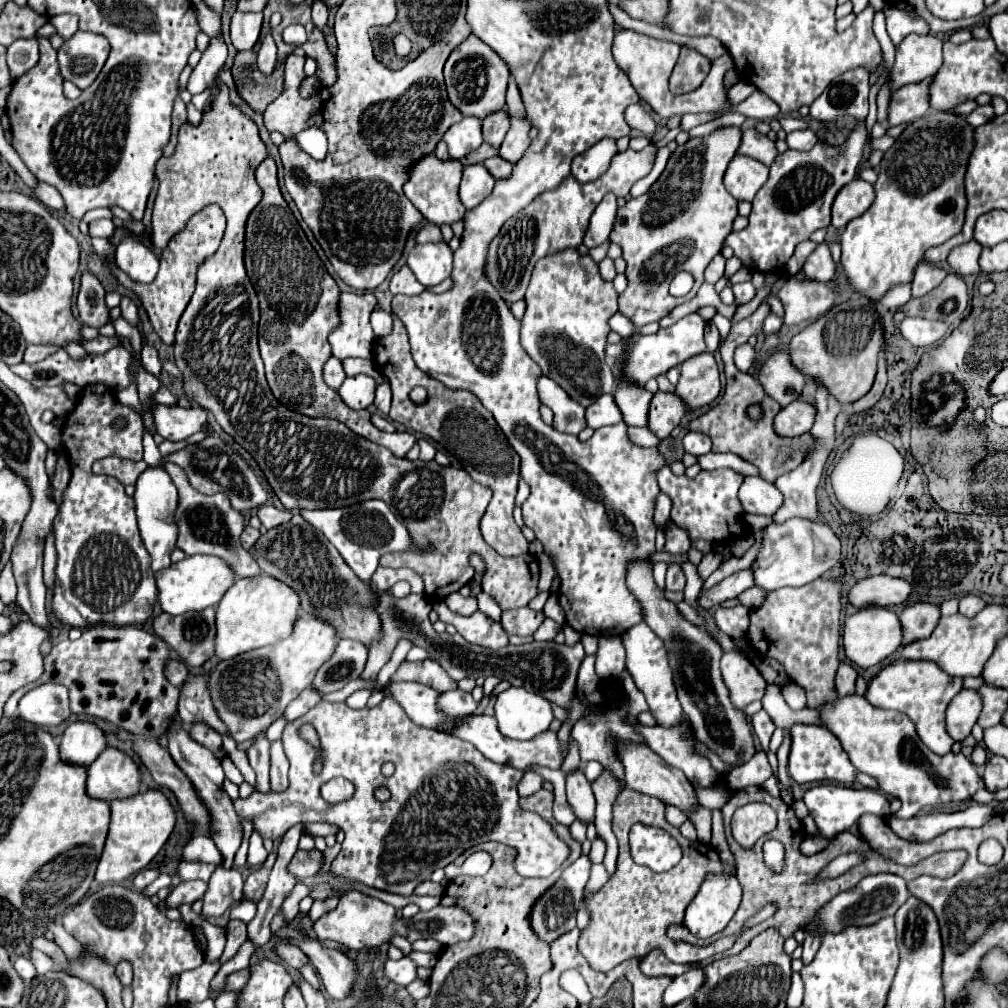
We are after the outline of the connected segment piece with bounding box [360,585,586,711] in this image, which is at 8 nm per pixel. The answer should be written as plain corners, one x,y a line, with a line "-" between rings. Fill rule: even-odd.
370,585
372,593
376,595
376,601
372,605
372,609
376,611
376,615
380,617
380,625
382,625
382,635
378,639
372,641
370,645
370,657
366,663
364,673
360,675
360,679
364,681
376,681
378,671
390,661
398,641
406,639
410,641
414,647
422,647
428,651
428,657
438,661
446,673
452,679
464,679
464,677
500,677
510,681
516,687
524,687
526,691
532,691
544,699
548,699
550,703
560,705
562,709
570,711
572,703
576,699
576,677
578,677
578,669
582,659
586,657
582,641
574,643
574,645
566,645
566,643
556,643
556,641
546,641
546,643
526,643
526,645
506,645
502,649
486,649
486,647
476,647
472,643
468,643
460,633
436,633
428,613
432,611
430,599
426,595
416,595
410,593
404,599
396,599
390,591
380,591
376,585

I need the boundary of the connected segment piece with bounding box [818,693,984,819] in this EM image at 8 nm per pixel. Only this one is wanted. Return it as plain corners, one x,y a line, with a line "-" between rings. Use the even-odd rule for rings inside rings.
836,693
836,699
828,703
828,707
818,709
818,715
822,725
840,739
852,765
858,771
876,777
880,791
902,801
900,811
894,813
898,819
910,819
926,805
970,799
978,789
984,789
984,781
970,759
962,753
948,753
944,757
934,755
918,739
914,723
904,713
876,709
856,693

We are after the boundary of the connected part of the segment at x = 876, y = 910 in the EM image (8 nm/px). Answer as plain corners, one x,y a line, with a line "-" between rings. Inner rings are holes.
878,873
878,875
870,875
864,877
856,887
836,895
830,903
826,903
818,915
808,923
808,929
814,929
818,925
824,925
824,931
840,931
848,925
872,925
876,921
880,921
882,917
894,915
900,907
900,903
904,903
908,899
908,887
906,881
902,877
896,877
894,873

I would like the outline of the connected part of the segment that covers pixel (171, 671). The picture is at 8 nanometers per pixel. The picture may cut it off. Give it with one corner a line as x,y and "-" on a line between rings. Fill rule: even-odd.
168,659
168,667
164,667
164,673
168,675
168,681
176,687
182,687
182,683
186,681
188,677
188,669
182,661
178,659

